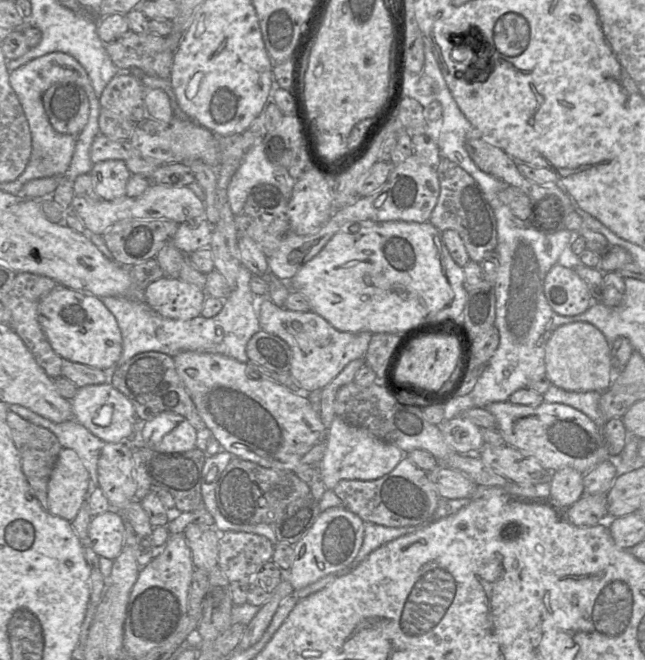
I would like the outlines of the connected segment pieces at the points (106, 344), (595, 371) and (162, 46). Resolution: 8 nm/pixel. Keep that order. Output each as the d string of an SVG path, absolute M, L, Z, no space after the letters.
M57 285L38 306L38 320L52 349L63 359L110 372L122 353L122 335L115 316L100 298Z
M572 322L559 326L545 347L545 378L566 391L603 392L614 378L611 344L603 332L589 322Z
M129 30L117 40L105 44L105 47L113 64L120 71L138 68L149 76L162 79L170 78L175 51L169 48L169 42L165 37L156 34L136 34Z

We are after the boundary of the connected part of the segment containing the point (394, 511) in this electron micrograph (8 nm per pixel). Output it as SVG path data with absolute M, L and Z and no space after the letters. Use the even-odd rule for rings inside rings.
M406 455L385 476L370 481L341 480L333 492L346 509L359 516L365 523L386 527L408 527L430 523L440 498L427 473L413 464Z

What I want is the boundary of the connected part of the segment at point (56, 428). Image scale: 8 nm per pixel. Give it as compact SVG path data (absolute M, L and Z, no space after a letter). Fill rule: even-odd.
M9 404L7 406L8 409L23 419L52 432L57 437L62 448L72 449L77 453L89 474L89 486L85 500L88 503L90 495L99 487L97 464L101 449L105 443L74 419L55 423L23 406L17 404Z

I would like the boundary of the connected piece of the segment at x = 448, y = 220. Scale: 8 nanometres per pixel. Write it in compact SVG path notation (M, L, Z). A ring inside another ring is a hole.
M441 157L436 168L440 195L429 222L439 231L455 230L464 242L471 261L480 263L497 247L497 222L494 212L476 180L456 163Z

